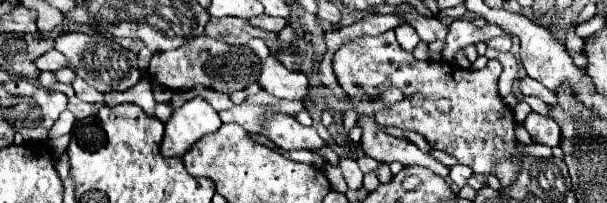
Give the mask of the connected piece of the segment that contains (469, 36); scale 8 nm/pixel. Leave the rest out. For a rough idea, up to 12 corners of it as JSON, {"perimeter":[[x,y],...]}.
{"perimeter":[[469,20],[449,26],[447,46],[441,54],[453,62],[453,54],[469,44],[503,36],[495,24],[477,28]]}

